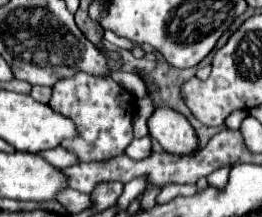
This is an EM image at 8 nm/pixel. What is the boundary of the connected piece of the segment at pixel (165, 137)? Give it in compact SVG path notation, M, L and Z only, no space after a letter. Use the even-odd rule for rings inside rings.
M160 106L148 118L148 134L166 152L186 156L194 154L198 148L198 136L190 122L176 110Z

